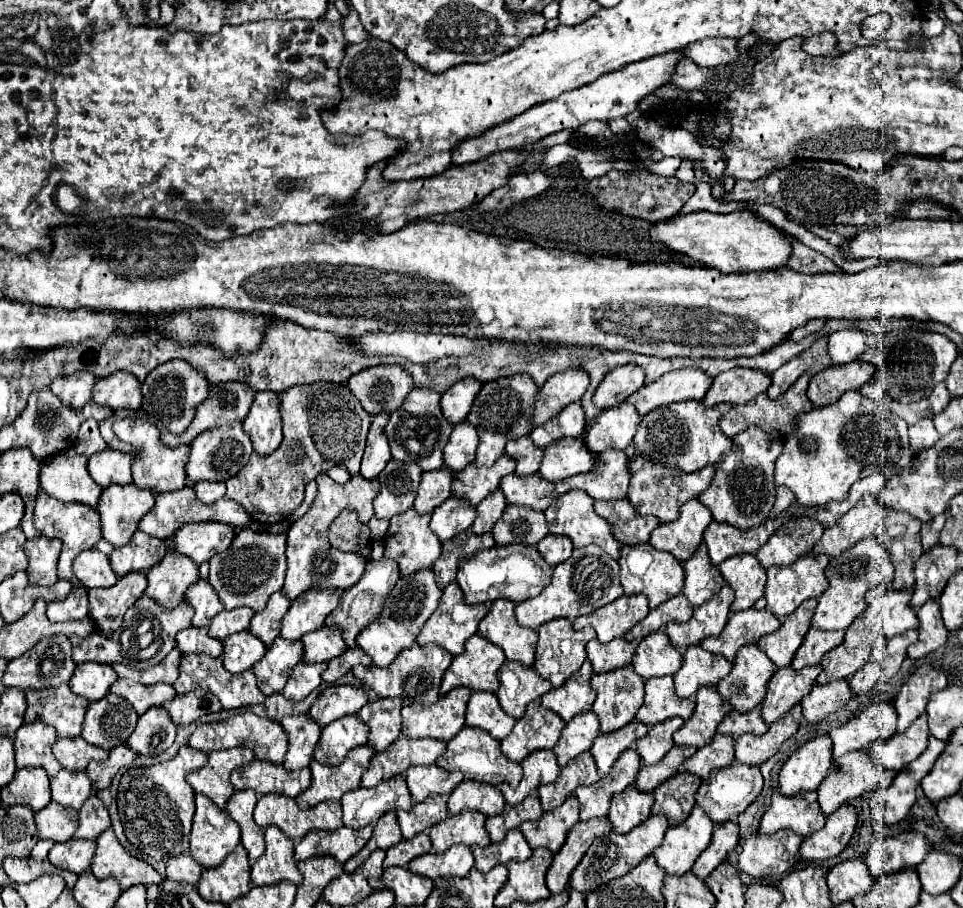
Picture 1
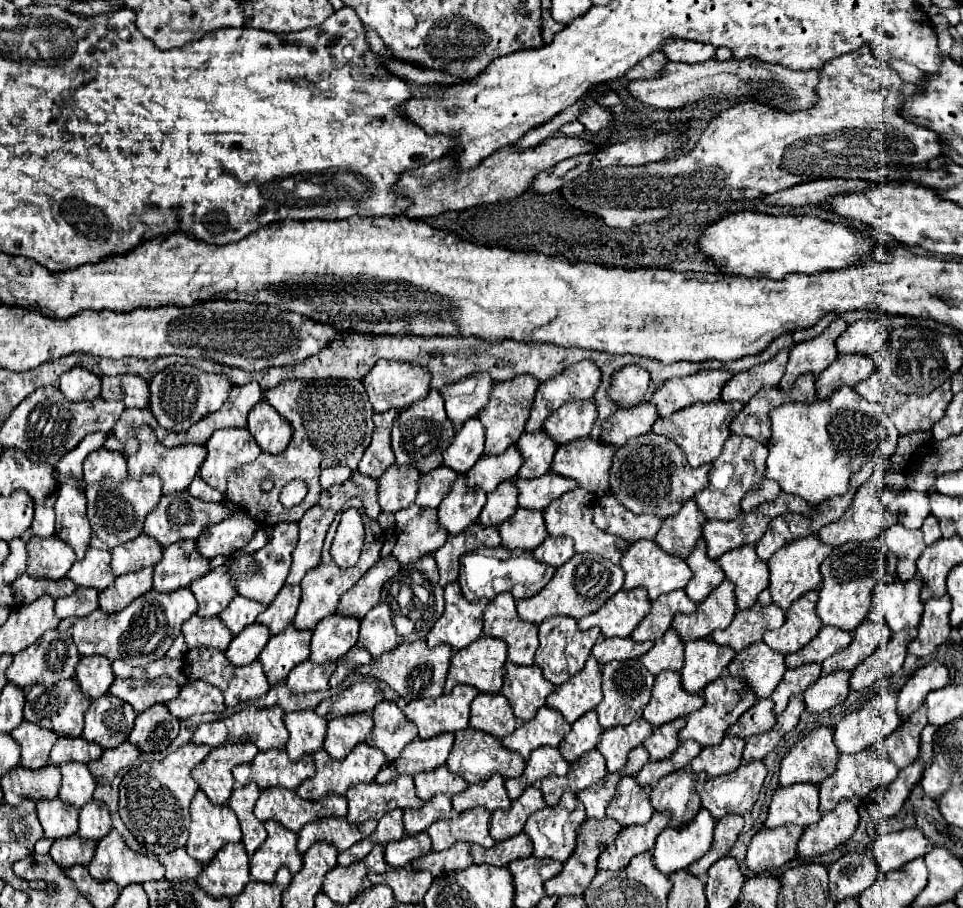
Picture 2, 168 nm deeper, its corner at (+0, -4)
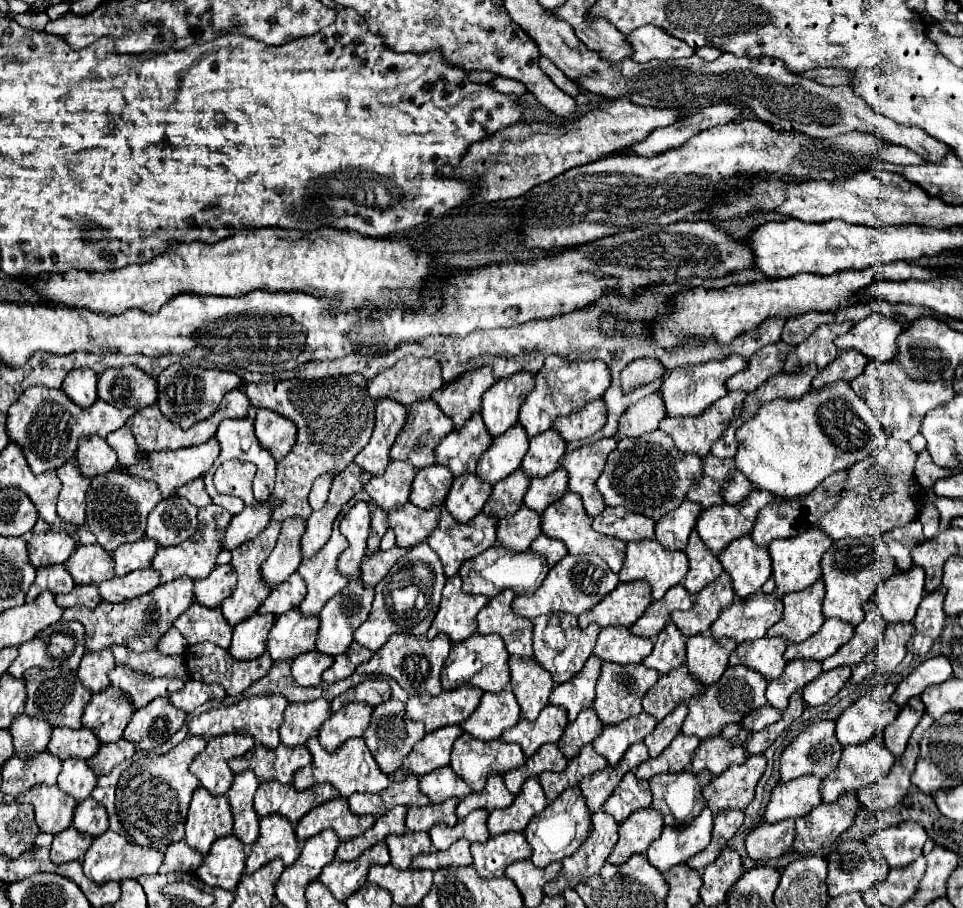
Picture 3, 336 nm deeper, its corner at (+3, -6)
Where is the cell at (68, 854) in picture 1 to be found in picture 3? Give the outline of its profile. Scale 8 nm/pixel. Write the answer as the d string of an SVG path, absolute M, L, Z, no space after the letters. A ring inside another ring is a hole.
M69 827L59 835L55 835L51 843L51 861L57 865L67 861L81 861L91 843L93 843L91 835L79 833L75 827Z

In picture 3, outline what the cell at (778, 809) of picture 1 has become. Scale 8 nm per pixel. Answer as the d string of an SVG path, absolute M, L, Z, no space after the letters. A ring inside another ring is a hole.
M803 775L795 781L779 783L771 791L771 801L765 809L765 821L779 823L809 815L817 805L821 805L819 785L821 779L815 775Z

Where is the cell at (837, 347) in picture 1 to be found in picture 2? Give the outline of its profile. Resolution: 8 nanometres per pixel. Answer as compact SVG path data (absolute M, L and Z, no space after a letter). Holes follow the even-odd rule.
M856 321L852 323L836 341L838 353L860 353L860 355L872 355L876 351L882 351L888 347L888 329L876 321Z

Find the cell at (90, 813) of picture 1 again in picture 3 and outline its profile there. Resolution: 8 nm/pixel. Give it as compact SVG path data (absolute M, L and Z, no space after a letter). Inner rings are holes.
M91 797L77 803L75 817L73 817L73 827L81 833L91 835L91 837L103 835L109 829L109 819L107 819L105 807Z

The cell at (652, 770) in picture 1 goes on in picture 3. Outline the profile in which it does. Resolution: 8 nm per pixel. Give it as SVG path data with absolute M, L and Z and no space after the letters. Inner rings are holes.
M677 735L671 745L655 759L647 759L643 761L635 775L637 779L651 779L659 773L679 773L679 771L685 771L691 763L691 757L695 753L695 749L699 747L699 739L697 737L687 737L687 735Z

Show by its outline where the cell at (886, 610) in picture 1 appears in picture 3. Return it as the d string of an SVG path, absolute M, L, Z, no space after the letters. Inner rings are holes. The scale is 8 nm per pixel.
M913 565L909 571L895 573L877 587L875 601L887 623L913 621L917 605L923 599L923 579L923 569Z

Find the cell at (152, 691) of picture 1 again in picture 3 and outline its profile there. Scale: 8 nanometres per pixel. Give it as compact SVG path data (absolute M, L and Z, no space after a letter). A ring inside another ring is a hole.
M117 665L109 673L111 685L119 687L131 701L135 709L141 709L149 705L157 697L171 697L175 691L183 687L183 681L179 679L167 679L167 677L151 677L147 673L137 673L127 667Z

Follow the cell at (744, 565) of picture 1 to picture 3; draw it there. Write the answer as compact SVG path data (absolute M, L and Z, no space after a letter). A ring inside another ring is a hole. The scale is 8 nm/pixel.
M739 537L719 553L723 569L733 579L733 589L739 599L745 599L761 589L771 577L771 557L767 547L759 547L751 537Z

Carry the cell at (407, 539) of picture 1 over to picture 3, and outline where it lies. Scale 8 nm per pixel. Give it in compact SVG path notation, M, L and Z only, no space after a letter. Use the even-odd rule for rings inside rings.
M405 503L403 509L389 511L389 525L397 535L397 547L411 549L423 543L439 523L441 509L419 509L413 503Z

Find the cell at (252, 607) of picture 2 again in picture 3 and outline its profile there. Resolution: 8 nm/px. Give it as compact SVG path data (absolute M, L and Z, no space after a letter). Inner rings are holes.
M271 521L271 523L267 525L267 529L261 531L255 539L247 541L247 543L243 543L241 547L237 547L235 551L231 551L231 553L233 553L231 565L233 565L233 569L235 569L237 575L239 575L239 583L237 583L237 589L233 591L233 595L227 597L227 599L221 603L223 615L225 615L225 619L227 619L227 623L229 623L231 627L235 627L237 623L249 619L249 615L253 615L253 613L261 607L261 603L267 599L267 595L269 595L269 589L267 589L267 587L263 585L263 581L261 581L261 563L263 563L263 561L271 555L271 551L275 549L275 543L277 543L277 537L279 537L279 529L281 529L281 523Z

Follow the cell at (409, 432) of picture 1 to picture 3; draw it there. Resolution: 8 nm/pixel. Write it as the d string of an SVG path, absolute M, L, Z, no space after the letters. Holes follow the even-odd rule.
M431 399L413 403L407 409L409 409L407 423L401 429L401 433L397 435L389 455L391 455L391 459L403 459L403 461L411 463L415 469L423 469L423 467L429 467L435 463L435 449L453 431L453 421Z

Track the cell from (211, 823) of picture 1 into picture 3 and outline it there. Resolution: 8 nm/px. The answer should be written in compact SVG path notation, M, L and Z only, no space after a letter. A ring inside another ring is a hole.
M197 787L185 821L185 841L191 849L207 855L215 839L233 831L233 815L227 797L213 797L207 789Z

